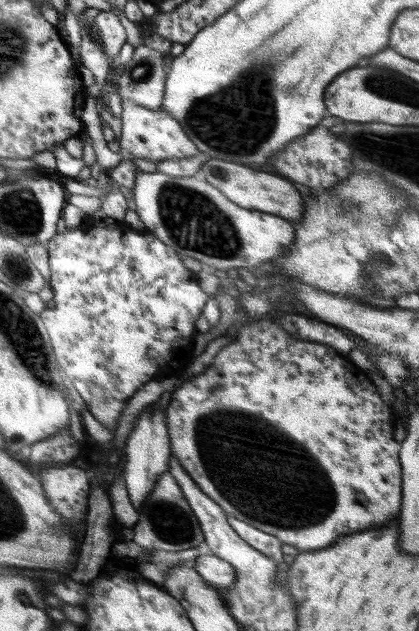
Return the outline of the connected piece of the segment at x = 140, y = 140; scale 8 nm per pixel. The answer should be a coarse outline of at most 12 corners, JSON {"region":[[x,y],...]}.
{"region":[[121,102],[123,158],[108,177],[133,191],[135,160],[195,157],[180,123]]}

